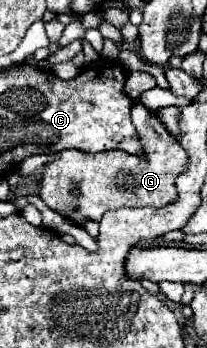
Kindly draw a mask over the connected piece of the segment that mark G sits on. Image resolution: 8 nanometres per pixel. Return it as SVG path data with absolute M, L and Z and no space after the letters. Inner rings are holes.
M135 101L133 109L131 109L131 117L133 123L137 127L141 145L145 149L147 159L139 159L135 155L129 155L125 151L101 151L101 153L81 153L81 151L61 151L61 153L50 153L49 155L37 154L24 159L19 167L18 172L25 177L32 175L39 167L45 165L41 181L39 181L39 197L43 199L43 203L57 211L59 215L63 215L67 221L85 227L85 223L91 221L101 221L105 211L117 211L121 207L165 207L169 203L177 201L177 187L175 187L175 179L187 169L189 165L189 155L185 153L185 149L179 145L179 141L163 127L163 123L145 109L145 105L141 101ZM73 185L79 189L79 195L73 195Z

